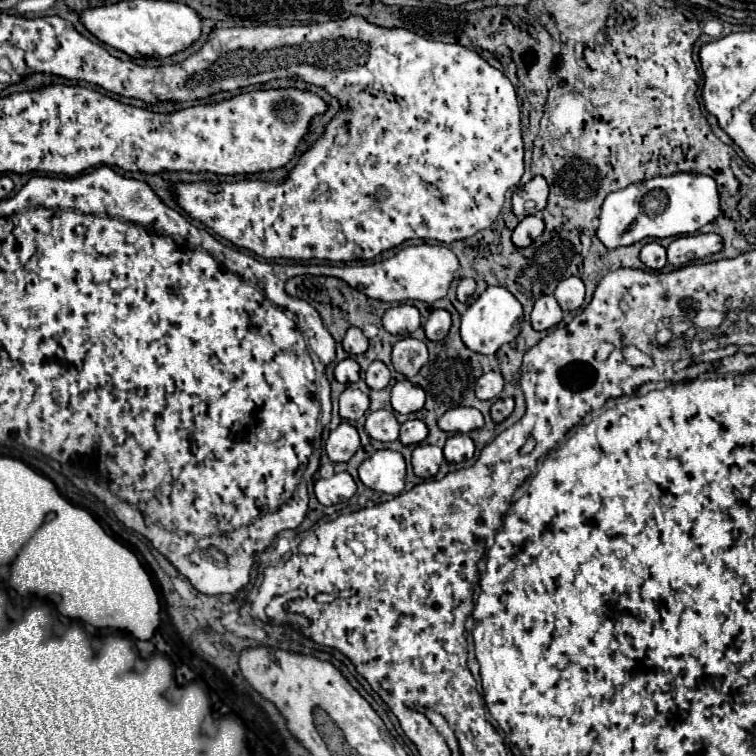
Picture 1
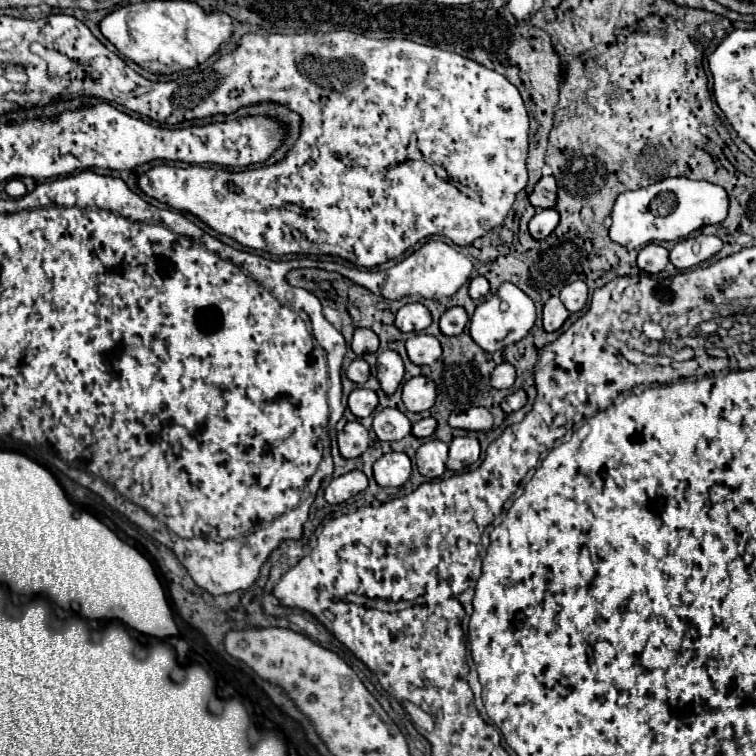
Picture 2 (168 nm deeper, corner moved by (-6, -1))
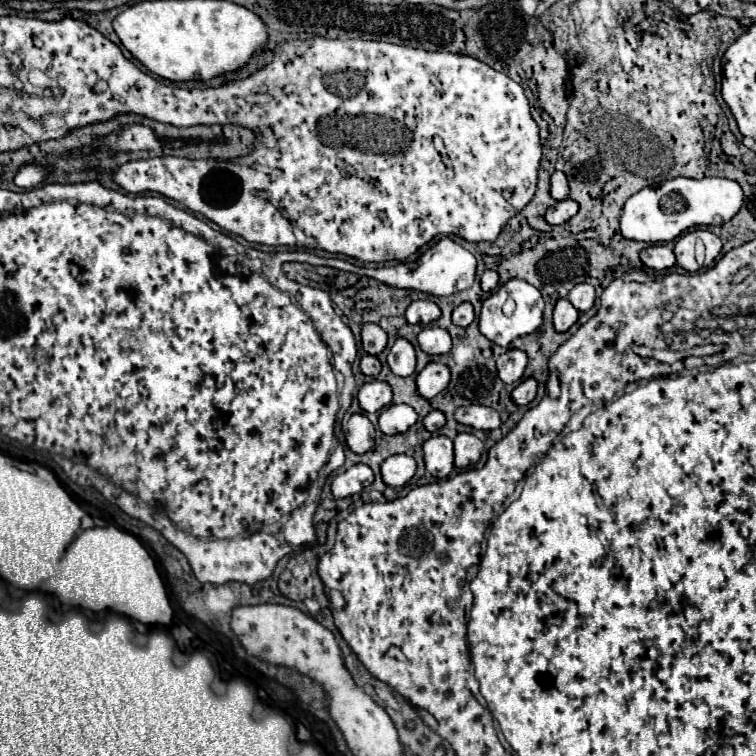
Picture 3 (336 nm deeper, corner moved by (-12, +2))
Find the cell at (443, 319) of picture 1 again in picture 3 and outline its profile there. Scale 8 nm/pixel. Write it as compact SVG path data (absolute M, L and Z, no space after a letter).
M462 303L452 311L452 323L458 327L468 327L474 321L474 309L470 303Z

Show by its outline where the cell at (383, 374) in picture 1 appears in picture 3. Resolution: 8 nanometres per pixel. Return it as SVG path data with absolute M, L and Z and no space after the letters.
M396 339L396 343L388 353L388 365L390 365L390 371L398 377L412 375L416 369L414 347L406 339Z

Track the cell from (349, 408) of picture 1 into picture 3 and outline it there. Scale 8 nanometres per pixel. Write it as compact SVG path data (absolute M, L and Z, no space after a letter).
M382 381L364 383L358 391L358 401L360 401L360 409L364 413L376 413L376 411L384 409L386 405L390 405L392 389L388 383L382 383Z

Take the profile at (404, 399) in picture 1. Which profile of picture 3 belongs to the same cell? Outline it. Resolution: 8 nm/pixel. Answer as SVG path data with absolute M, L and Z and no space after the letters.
M428 363L416 377L416 387L420 397L434 399L440 391L446 389L450 381L450 369L444 363Z

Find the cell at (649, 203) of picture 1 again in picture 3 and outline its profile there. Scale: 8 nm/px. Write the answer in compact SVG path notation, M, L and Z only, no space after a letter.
M676 177L676 179L664 181L656 189L644 187L636 195L632 195L622 209L620 233L626 239L634 239L634 241L666 243L680 237L690 227L722 225L730 221L740 207L742 207L742 189L732 179Z

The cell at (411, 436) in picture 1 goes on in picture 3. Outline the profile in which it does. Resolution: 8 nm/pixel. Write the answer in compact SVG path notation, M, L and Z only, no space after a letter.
M430 411L426 417L424 417L424 427L430 431L430 433L436 433L440 431L440 427L446 423L444 415L440 411Z

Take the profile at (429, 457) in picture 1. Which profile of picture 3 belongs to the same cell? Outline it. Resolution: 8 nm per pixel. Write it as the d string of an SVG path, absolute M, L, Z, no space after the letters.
M434 435L424 443L426 471L438 479L444 479L454 469L454 445L444 435Z

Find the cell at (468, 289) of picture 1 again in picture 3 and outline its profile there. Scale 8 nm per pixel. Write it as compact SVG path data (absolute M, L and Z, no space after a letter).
M484 271L480 283L482 283L482 291L494 293L498 289L498 275L496 275L496 271Z

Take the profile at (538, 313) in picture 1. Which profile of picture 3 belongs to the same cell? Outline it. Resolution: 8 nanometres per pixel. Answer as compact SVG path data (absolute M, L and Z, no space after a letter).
M558 299L554 307L554 329L556 331L568 331L578 319L578 311L568 299Z

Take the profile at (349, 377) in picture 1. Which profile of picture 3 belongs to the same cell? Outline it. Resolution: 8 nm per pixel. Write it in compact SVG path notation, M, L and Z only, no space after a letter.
M364 355L362 361L360 361L360 369L364 375L370 375L370 377L376 377L380 373L380 361L378 357L374 355Z

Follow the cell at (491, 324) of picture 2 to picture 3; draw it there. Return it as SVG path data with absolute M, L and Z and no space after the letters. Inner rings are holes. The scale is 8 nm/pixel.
M510 279L508 283L504 283L498 291L494 291L484 303L482 303L482 313L480 313L480 333L484 337L488 337L492 343L500 345L500 347L508 347L514 339L524 337L528 333L534 333L540 323L542 323L542 311L544 311L544 299L540 295L540 291L536 287L532 287L530 283L522 281L522 279ZM506 297L512 297L516 301L516 311L506 317L502 313L502 305L506 301Z

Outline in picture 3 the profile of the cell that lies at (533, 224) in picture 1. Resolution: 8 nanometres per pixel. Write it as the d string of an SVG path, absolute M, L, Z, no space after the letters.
M564 199L564 201L556 201L550 205L550 209L546 211L546 223L548 225L562 225L566 223L570 217L574 217L578 211L578 203L572 199Z

